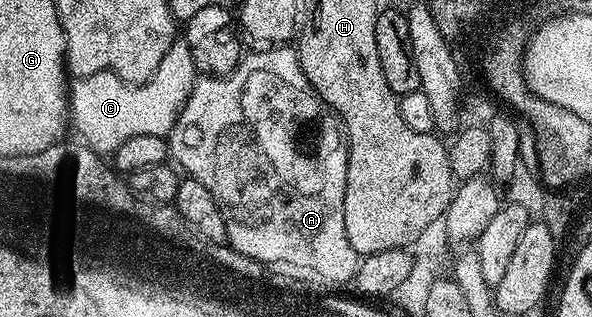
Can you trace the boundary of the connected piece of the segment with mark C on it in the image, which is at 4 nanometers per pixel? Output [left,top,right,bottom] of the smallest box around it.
[68,36,197,155]

